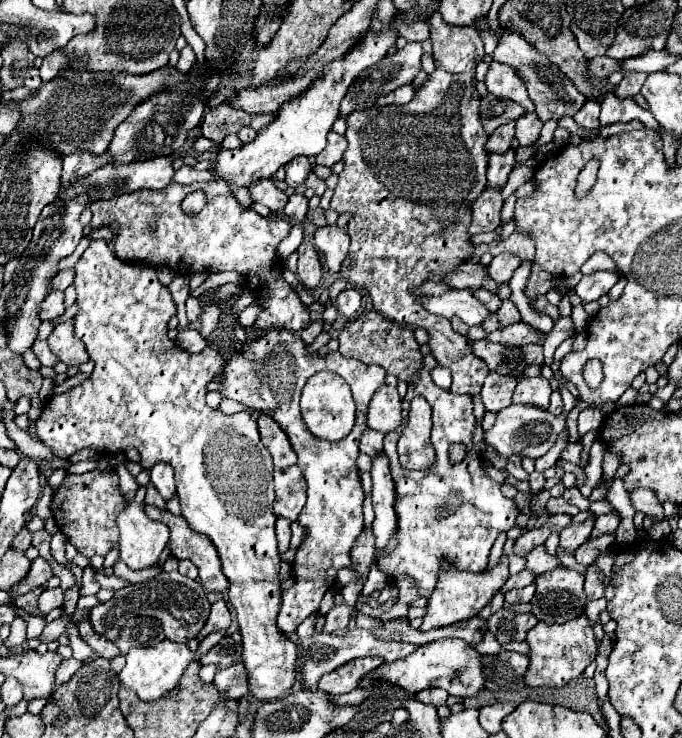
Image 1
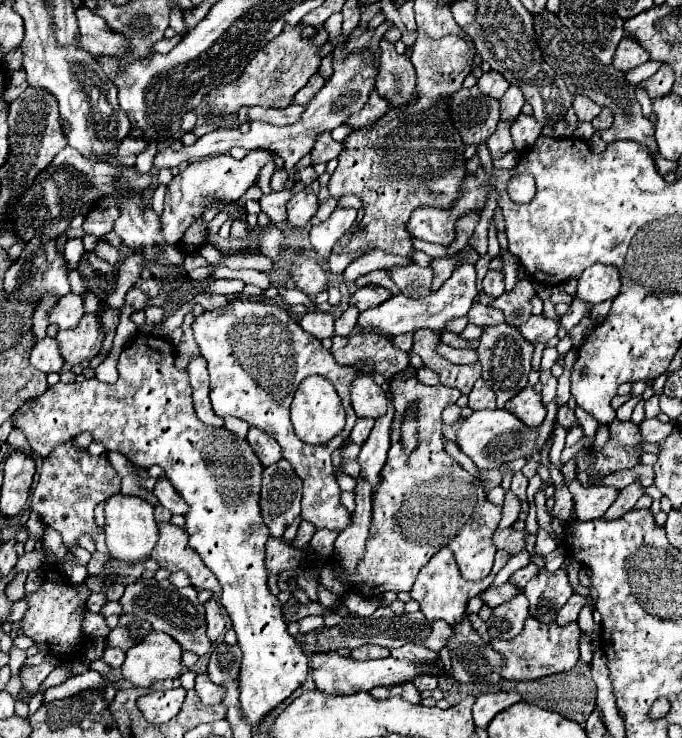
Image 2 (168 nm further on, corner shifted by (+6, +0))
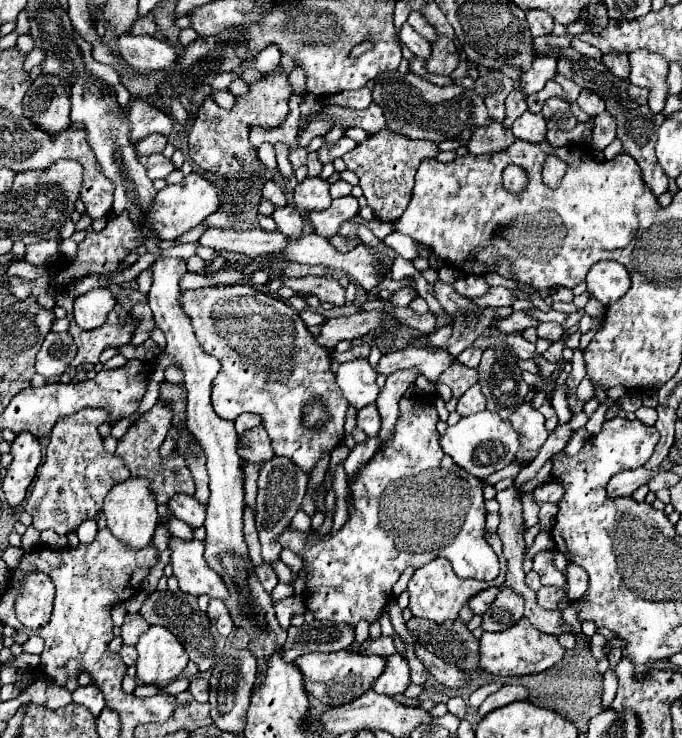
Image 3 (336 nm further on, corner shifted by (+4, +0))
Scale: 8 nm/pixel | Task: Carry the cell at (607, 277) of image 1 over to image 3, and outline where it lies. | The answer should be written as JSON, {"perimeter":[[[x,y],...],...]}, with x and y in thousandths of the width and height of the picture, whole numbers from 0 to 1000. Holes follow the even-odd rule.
{"perimeter":[[[877,355],[859,374],[862,396],[886,415],[912,404],[924,390],[924,374],[906,355]]]}

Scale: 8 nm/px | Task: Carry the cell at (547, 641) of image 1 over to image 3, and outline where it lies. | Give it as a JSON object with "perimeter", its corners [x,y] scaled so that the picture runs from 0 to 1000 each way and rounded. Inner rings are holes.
{"perimeter":[[[771,837],[760,840],[754,851],[742,856],[710,856],[704,864],[704,905],[724,916],[768,916],[795,911],[827,889],[827,878],[818,873],[818,864],[786,854]]]}

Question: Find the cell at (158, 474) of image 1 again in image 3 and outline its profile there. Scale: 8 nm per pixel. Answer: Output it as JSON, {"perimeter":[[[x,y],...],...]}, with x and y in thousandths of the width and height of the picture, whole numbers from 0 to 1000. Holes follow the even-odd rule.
{"perimeter":[[[261,669],[246,680],[246,688],[255,694],[261,705],[270,705],[282,715],[299,713],[302,705],[302,686],[296,686],[284,672]]]}

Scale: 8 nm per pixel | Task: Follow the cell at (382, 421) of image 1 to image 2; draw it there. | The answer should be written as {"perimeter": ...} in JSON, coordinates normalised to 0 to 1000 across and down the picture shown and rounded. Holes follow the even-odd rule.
{"perimeter":[[[531,507],[516,518],[516,553],[525,566],[557,566],[569,556],[569,537],[548,520],[543,507]]]}

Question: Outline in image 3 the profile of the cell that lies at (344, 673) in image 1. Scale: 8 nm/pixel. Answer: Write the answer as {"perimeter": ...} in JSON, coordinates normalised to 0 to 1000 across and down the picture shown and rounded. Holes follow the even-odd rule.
{"perimeter":[[[557,864],[557,867],[537,867],[531,870],[531,886],[551,886],[551,889],[572,889],[581,883],[578,864]]]}

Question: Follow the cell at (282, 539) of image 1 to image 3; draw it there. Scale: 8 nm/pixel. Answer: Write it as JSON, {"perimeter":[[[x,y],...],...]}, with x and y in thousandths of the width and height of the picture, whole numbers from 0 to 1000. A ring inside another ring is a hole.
{"perimeter":[[[387,762],[384,767],[378,767],[375,770],[375,780],[381,783],[381,789],[384,789],[384,794],[387,794],[387,799],[396,805],[399,799],[402,799],[402,794],[408,791],[408,780],[402,778],[402,772],[399,772],[399,767],[393,764],[393,762]]]}

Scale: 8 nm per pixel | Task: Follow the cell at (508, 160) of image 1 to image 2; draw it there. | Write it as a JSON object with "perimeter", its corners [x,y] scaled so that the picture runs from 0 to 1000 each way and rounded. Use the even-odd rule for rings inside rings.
{"perimeter":[[[730,165],[730,176],[713,190],[713,198],[718,203],[721,217],[730,217],[739,209],[745,209],[748,203],[754,203],[754,195],[751,195],[751,187],[748,187],[748,168]]]}

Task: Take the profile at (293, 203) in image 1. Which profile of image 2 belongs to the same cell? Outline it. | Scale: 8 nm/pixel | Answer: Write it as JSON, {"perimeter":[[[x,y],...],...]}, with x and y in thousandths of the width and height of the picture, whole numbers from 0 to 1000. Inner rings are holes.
{"perimeter":[[[440,257],[422,274],[422,304],[431,309],[443,309],[455,301],[455,295],[466,285],[466,268],[460,260]]]}

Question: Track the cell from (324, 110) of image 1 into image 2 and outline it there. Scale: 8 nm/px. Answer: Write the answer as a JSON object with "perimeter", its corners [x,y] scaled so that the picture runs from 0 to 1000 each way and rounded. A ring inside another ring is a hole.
{"perimeter":[[[378,201],[378,203],[367,203],[355,217],[326,209],[326,211],[311,211],[311,214],[296,214],[282,220],[246,249],[240,290],[238,290],[238,309],[240,309],[243,328],[246,331],[264,328],[270,312],[282,304],[282,298],[287,298],[302,285],[302,271],[340,271],[340,274],[352,271],[361,263],[361,257],[372,249],[381,228],[387,222],[402,220],[405,214],[408,214],[405,206]]]}

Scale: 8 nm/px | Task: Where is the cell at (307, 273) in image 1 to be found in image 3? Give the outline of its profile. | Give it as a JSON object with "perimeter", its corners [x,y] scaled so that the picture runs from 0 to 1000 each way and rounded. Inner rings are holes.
{"perimeter":[[[446,374],[446,377],[406,377],[390,383],[396,396],[408,394],[412,388],[422,388],[434,396],[455,396],[469,404],[469,409],[484,409],[487,415],[507,412],[507,390],[496,385],[493,377],[466,377],[466,374]]]}

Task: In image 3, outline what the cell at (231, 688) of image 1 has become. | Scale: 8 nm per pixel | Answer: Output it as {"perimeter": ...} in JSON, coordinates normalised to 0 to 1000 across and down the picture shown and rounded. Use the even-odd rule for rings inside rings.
{"perimeter":[[[279,919],[276,938],[284,943],[287,951],[305,951],[305,921],[299,921],[299,919]]]}

